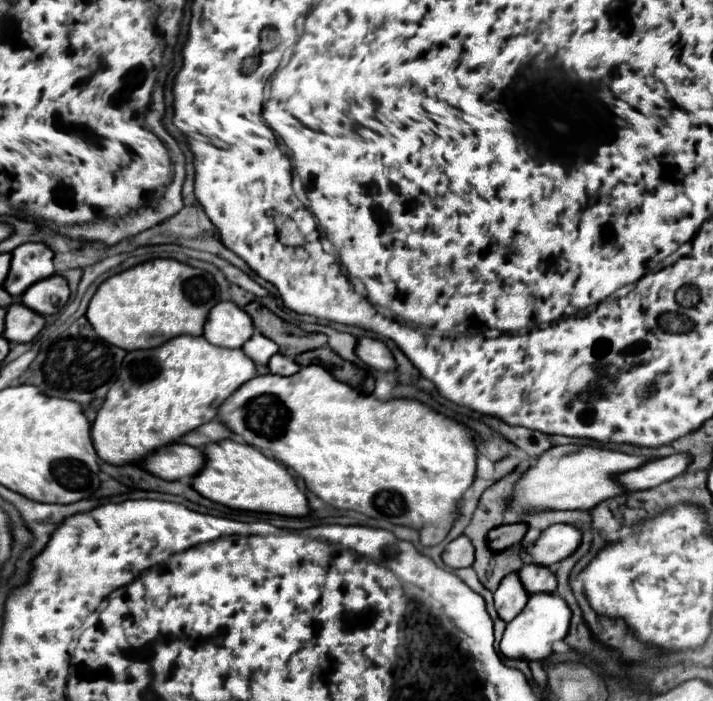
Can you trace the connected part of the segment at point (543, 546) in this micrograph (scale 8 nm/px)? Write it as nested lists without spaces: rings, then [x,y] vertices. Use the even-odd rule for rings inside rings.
[[[573,524],[549,526],[533,544],[527,546],[527,558],[535,564],[553,566],[571,556],[581,544],[581,530]]]

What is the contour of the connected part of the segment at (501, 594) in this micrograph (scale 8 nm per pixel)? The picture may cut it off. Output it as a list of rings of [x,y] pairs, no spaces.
[[[517,572],[507,574],[501,580],[501,584],[493,596],[495,596],[495,608],[505,622],[511,622],[523,610],[523,606],[527,604],[527,598],[529,598],[523,592],[523,584],[519,584]]]

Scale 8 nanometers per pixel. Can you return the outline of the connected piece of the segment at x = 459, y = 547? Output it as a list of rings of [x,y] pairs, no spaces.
[[[459,536],[455,538],[453,542],[447,544],[445,552],[443,552],[443,562],[449,566],[449,568],[467,568],[473,564],[473,544],[471,540],[467,540],[467,536]]]

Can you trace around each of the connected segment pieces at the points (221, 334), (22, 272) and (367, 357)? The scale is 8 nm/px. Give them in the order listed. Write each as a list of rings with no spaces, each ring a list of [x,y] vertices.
[[[217,302],[203,326],[203,336],[223,348],[241,348],[253,334],[253,322],[235,302]]]
[[[21,244],[13,250],[11,272],[3,288],[7,288],[11,296],[19,298],[31,284],[53,274],[53,252],[45,244]]]
[[[361,338],[357,342],[357,356],[369,364],[371,368],[379,370],[379,372],[395,372],[397,370],[397,364],[395,364],[395,358],[393,354],[389,352],[389,348],[379,342],[379,340],[371,340],[371,338]]]

